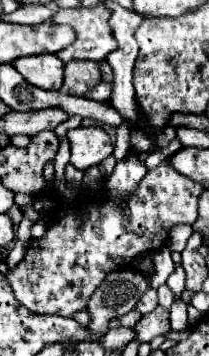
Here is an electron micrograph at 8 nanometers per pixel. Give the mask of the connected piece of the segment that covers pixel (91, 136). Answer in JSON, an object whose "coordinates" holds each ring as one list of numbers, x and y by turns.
{"coordinates":[[79,126,67,132,71,144,71,164,79,170,101,164,107,156,113,154,113,144,107,132,95,126]]}

